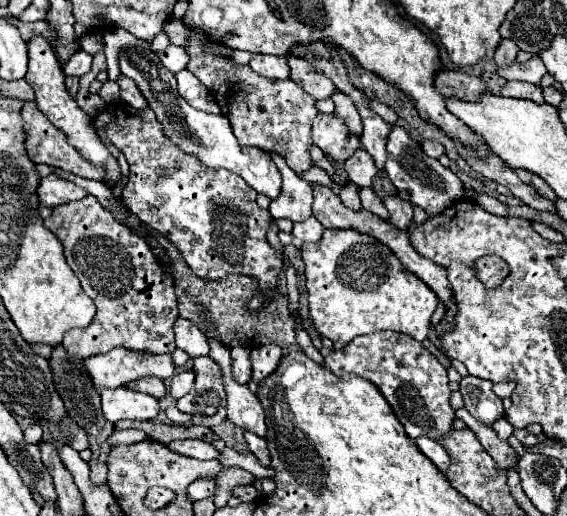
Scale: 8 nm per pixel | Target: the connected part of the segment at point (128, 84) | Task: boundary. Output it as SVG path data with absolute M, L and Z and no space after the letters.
M119 76L117 84L121 86L121 100L125 104L129 104L129 106L133 106L137 110L147 108L147 100L143 98L143 94L139 92L139 88L137 88L137 84L133 80L129 80L127 76Z

